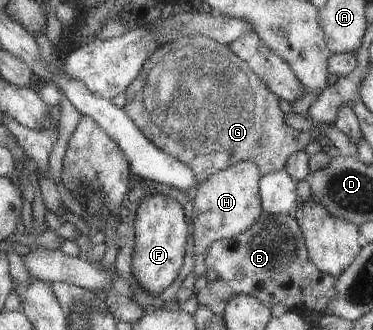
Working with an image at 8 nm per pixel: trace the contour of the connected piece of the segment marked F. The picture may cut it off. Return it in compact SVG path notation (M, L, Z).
M148 194L142 197L136 209L135 246L132 255L132 272L136 275L135 283L146 292L160 294L176 280L178 271L184 262L188 222L182 204L176 199L162 194Z

